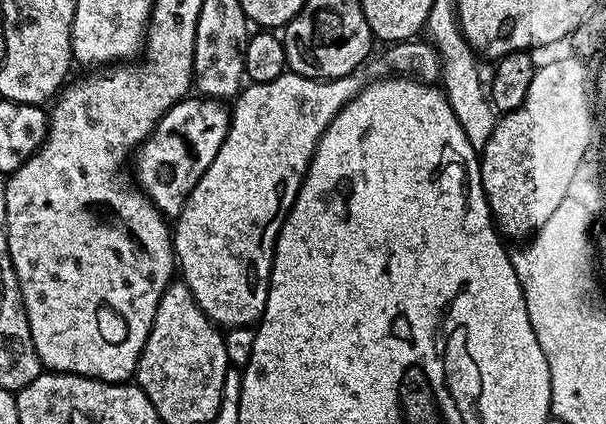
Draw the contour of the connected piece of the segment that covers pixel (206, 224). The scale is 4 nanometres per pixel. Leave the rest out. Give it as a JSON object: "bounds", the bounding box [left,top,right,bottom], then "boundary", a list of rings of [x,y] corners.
{"bounds":[173,72,365,328],"boundary":[[[284,72],[281,76],[277,76],[277,80],[251,82],[244,85],[234,99],[233,109],[231,110],[231,123],[227,129],[225,140],[221,144],[221,148],[217,148],[217,156],[213,156],[213,164],[209,164],[209,168],[205,168],[201,180],[197,180],[197,188],[193,188],[193,192],[189,192],[189,196],[185,200],[185,208],[181,208],[178,218],[174,219],[173,222],[175,261],[178,273],[181,275],[181,281],[189,288],[189,292],[193,292],[193,300],[197,300],[201,312],[205,312],[207,319],[214,322],[216,326],[220,328],[230,328],[232,326],[254,327],[265,312],[265,300],[269,296],[271,265],[275,255],[275,241],[279,239],[279,230],[283,227],[283,221],[287,218],[293,200],[301,188],[303,177],[307,174],[307,169],[311,163],[311,157],[325,132],[325,128],[329,128],[329,124],[337,116],[337,112],[341,107],[349,104],[362,92],[365,78],[362,78],[361,75],[362,73],[356,72],[349,76],[325,79],[306,78],[300,74]]]}

